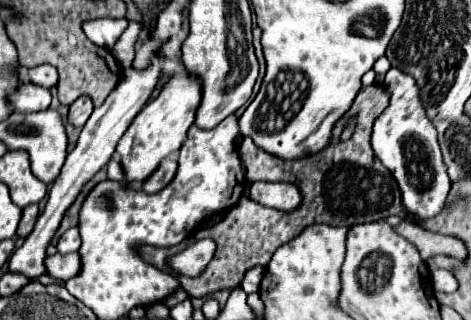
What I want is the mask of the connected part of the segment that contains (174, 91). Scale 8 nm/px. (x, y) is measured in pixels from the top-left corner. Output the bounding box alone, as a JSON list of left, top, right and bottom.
[117,61,201,183]

